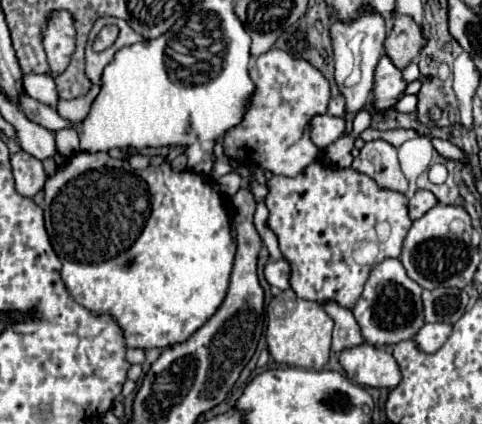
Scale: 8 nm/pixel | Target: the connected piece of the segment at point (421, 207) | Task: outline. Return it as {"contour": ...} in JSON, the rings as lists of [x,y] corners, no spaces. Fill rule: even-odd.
{"contour":[[[416,191],[416,195],[410,199],[408,209],[410,209],[410,219],[420,219],[428,209],[432,209],[438,203],[438,199],[430,191]]]}

